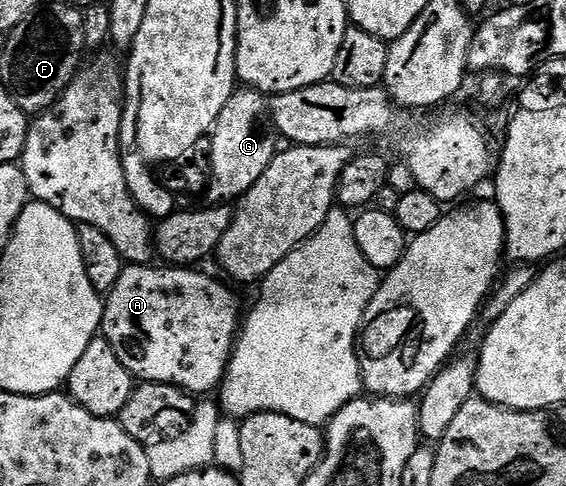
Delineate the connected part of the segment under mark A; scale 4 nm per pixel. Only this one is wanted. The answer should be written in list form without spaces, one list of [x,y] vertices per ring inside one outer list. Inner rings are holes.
[[[128,264],[125,265],[122,276],[118,276],[118,284],[104,298],[104,320],[102,323],[102,337],[114,348],[118,360],[130,371],[133,379],[140,382],[161,382],[162,384],[174,384],[178,388],[187,390],[193,396],[208,396],[217,389],[224,380],[224,374],[228,371],[228,362],[232,358],[232,352],[236,345],[237,337],[242,329],[242,310],[240,314],[240,302],[236,294],[231,290],[231,285],[223,286],[216,278],[208,274],[199,274],[196,268],[169,268],[159,264]]]

